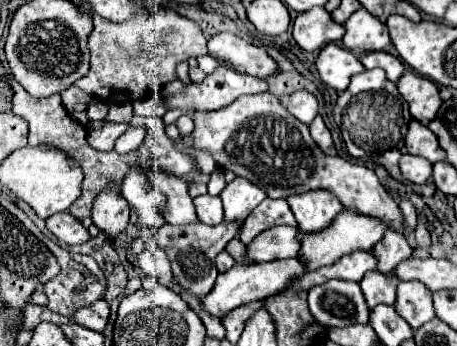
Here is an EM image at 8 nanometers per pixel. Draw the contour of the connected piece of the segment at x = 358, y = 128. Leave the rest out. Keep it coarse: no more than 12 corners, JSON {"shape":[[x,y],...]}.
{"shape":[[383,69],[351,77],[343,129],[367,153],[395,149],[401,93]]}

